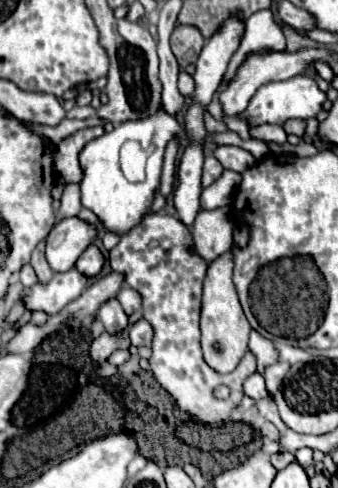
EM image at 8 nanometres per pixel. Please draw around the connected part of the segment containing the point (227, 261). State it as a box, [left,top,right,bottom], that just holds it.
[201,250,249,374]

